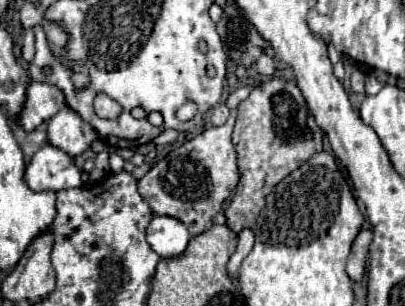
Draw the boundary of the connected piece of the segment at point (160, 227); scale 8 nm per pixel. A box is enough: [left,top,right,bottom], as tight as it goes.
[147,216,189,258]

